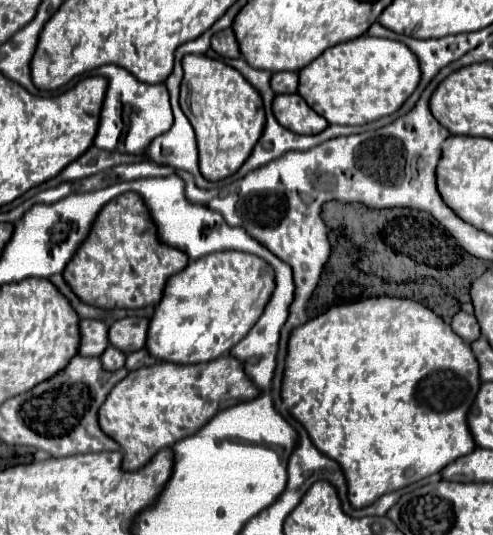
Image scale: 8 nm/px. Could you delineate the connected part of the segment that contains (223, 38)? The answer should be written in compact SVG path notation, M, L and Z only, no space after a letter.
M231 28L217 32L217 34L211 38L211 48L213 48L217 54L225 56L225 58L239 58L239 56L241 56L241 50L239 50L239 44L237 44L235 32L233 32Z

